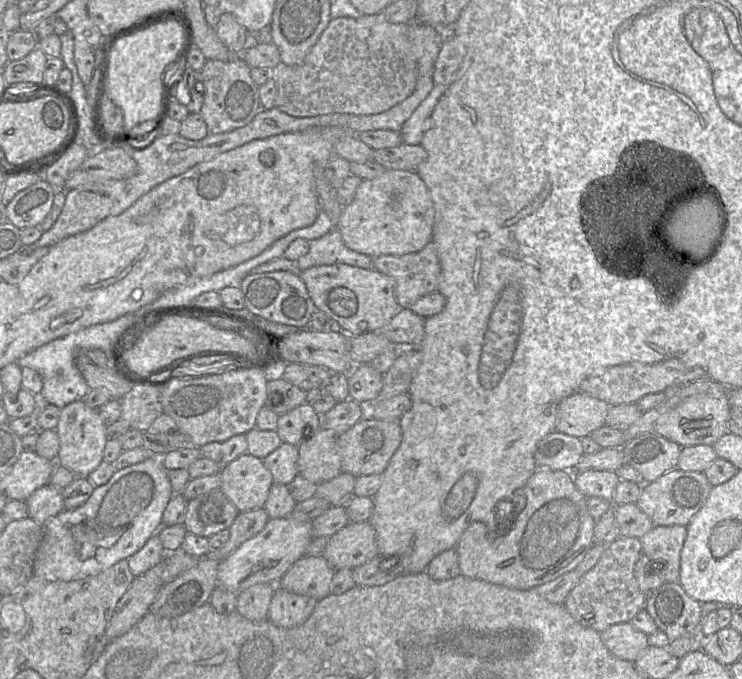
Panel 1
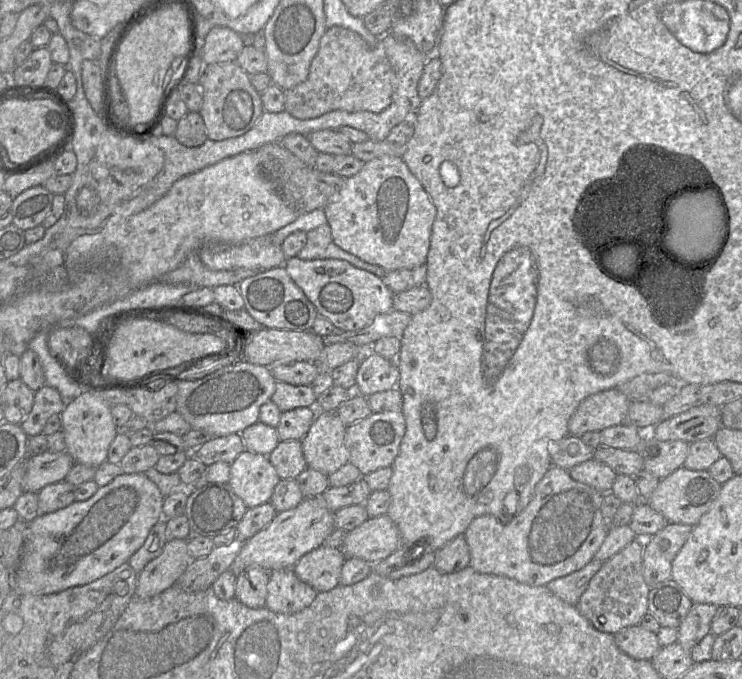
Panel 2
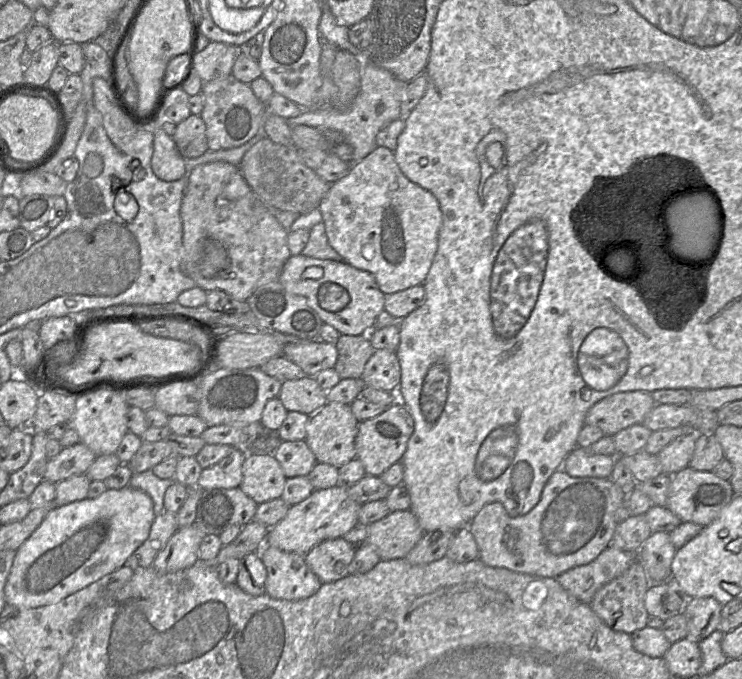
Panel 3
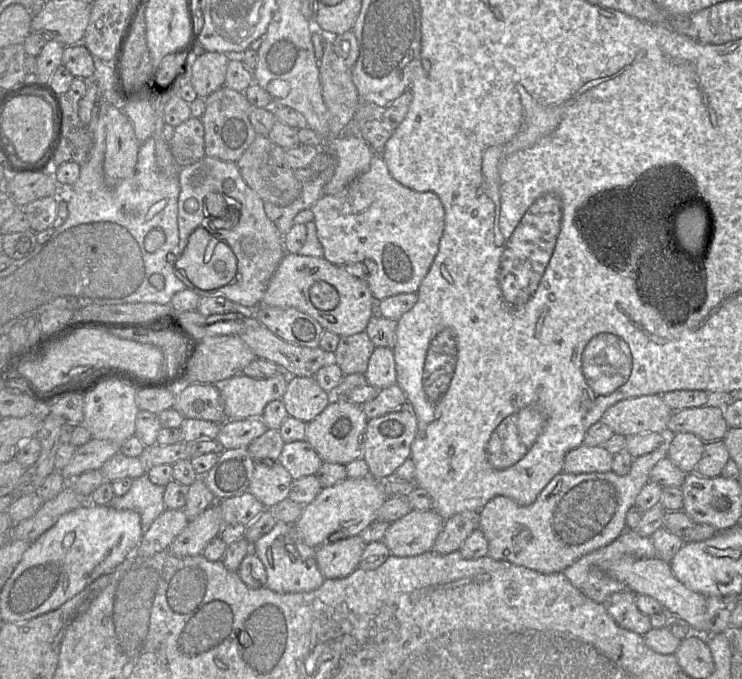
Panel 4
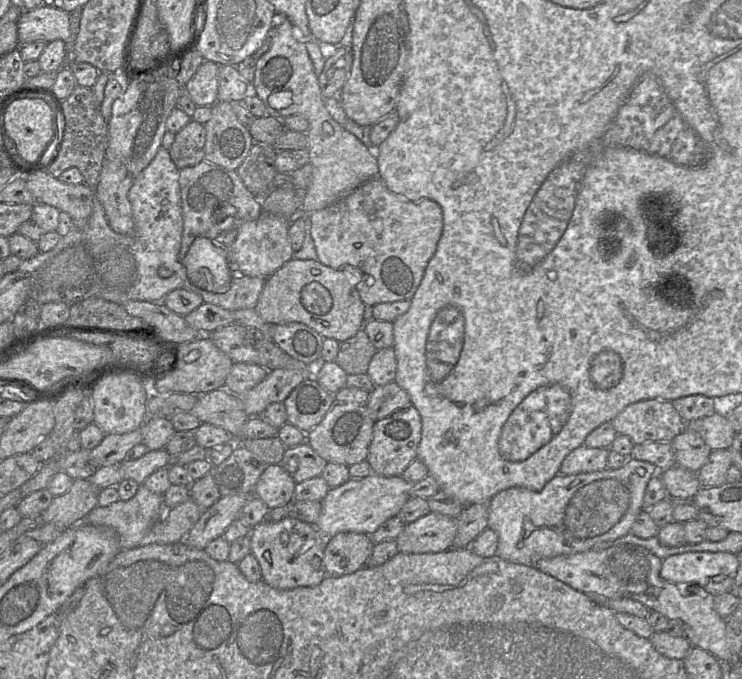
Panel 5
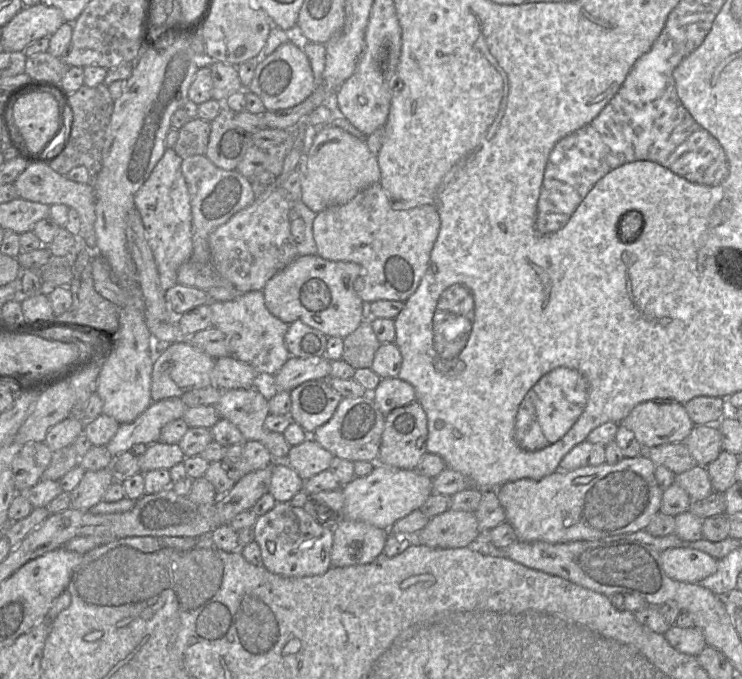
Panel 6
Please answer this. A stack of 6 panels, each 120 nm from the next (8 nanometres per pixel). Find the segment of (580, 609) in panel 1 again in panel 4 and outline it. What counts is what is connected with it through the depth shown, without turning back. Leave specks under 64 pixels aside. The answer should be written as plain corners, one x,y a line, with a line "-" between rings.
625,589
612,594
602,604
620,627
643,636
652,625
649,616
643,614
637,607
637,595
640,594

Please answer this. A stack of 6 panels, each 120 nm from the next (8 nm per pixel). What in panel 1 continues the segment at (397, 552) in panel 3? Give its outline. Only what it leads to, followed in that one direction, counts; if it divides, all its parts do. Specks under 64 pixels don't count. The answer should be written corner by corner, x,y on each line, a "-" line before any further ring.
369,521
349,523
328,538
321,554
335,570
354,569
378,556
376,533

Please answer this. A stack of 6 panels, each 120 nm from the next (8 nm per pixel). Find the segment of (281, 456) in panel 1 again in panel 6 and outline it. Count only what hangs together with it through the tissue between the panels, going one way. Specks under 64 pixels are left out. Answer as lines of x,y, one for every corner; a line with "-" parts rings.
312,437
291,446
285,462
296,471
303,481
329,469
333,455

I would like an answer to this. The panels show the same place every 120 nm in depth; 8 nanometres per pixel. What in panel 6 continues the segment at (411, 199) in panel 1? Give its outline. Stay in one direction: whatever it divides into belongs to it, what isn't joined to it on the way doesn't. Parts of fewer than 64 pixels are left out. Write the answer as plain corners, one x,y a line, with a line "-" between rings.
378,182
361,190
347,203
317,213
313,237
320,257
354,262
362,267
361,275
354,281
354,290
363,301
405,302
425,274
439,228
440,218
434,206
403,207
399,202
392,202

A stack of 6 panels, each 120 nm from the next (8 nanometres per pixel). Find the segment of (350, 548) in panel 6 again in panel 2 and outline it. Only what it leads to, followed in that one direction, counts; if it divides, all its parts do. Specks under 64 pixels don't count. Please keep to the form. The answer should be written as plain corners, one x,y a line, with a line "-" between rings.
321,545
304,554
293,567
293,571
301,581
317,592
329,591
340,584
346,559
341,549

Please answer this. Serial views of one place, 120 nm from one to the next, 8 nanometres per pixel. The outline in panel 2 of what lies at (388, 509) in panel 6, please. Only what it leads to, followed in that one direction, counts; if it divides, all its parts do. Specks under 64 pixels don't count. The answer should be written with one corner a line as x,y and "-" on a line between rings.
320,496
304,498
295,508
277,513
265,528
245,541
229,570
238,576
242,571
250,567
260,567
268,572
293,568
304,554
321,546
334,530
334,512
327,508
324,500

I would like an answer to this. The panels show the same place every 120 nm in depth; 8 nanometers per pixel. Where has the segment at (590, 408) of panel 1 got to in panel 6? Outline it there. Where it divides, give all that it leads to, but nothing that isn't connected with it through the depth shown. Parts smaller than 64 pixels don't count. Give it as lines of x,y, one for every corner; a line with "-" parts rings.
652,400
635,406
619,424
631,430
644,449
683,442
694,427
683,404

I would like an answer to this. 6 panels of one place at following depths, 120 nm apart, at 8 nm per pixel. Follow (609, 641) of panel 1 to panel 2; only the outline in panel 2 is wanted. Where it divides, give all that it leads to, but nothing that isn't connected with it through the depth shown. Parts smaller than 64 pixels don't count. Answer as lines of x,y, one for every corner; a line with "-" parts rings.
639,624
621,629
614,639
622,652
636,660
651,660
661,648
656,633

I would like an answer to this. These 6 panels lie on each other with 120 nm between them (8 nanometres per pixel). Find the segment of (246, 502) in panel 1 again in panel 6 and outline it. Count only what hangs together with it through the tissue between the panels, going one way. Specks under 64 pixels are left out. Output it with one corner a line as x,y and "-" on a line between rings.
274,461
269,493
277,502
289,502
303,488
304,481
285,461

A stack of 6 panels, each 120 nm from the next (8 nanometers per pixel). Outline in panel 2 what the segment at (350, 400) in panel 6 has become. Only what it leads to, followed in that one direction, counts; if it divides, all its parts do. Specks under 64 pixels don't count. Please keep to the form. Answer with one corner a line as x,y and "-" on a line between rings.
318,412
301,440
308,468
329,476
349,463
346,430
347,426
336,412

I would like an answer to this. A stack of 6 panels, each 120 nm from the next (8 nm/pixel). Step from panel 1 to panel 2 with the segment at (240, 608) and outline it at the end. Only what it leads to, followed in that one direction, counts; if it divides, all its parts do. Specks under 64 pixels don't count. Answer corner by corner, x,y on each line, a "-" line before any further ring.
250,567
236,578
235,598
252,609
266,606
269,572
260,567

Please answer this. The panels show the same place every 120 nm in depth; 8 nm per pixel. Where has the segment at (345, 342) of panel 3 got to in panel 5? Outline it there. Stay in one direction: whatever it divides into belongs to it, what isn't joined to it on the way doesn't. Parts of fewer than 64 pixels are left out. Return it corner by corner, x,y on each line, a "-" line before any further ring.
361,328
354,336
339,343
335,360
337,364
348,375
367,373
370,361
377,349
369,340
365,330

